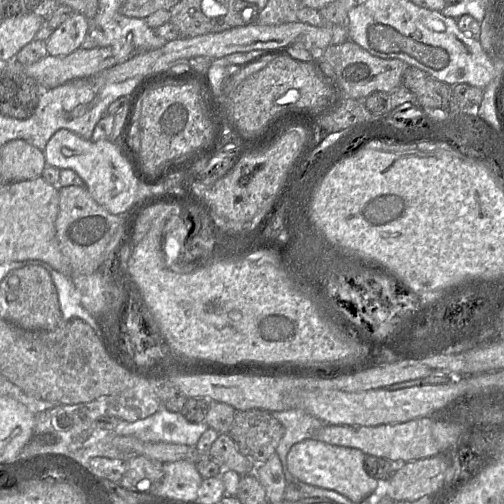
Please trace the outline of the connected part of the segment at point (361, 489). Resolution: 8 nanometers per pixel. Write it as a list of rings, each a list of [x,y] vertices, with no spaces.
[[[306,439],[290,448],[286,460],[289,472],[298,480],[336,491],[353,503],[360,503],[373,492],[379,492],[381,485],[381,481],[371,477],[365,470],[365,457],[366,454],[357,448],[332,445],[317,439]]]

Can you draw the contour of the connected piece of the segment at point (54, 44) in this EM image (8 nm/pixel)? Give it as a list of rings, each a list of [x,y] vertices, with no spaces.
[[[74,13],[58,28],[52,31],[46,43],[51,56],[68,55],[81,47],[89,31],[89,20],[79,13]]]

